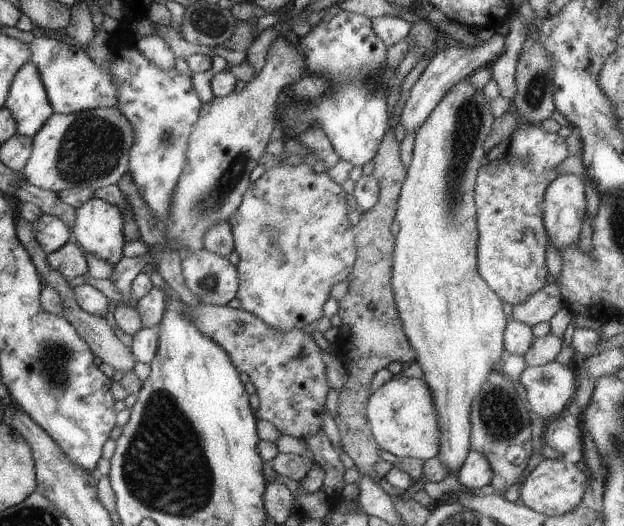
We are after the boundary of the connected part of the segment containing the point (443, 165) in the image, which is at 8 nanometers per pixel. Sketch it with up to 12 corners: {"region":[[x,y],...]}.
{"region":[[469,77],[415,137],[392,288],[448,475],[506,350],[478,272],[494,123]]}

